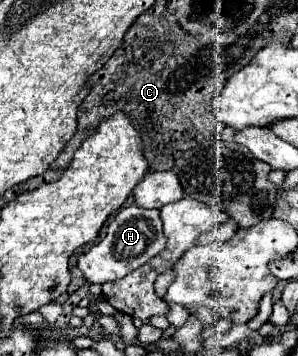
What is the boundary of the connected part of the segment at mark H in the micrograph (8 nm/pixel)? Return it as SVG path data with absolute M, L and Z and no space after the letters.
M132 204L128 208L122 208L116 218L110 222L106 236L100 240L100 244L92 246L88 252L84 252L78 258L78 268L84 272L88 282L110 282L124 278L132 270L146 264L150 258L158 256L166 246L166 236L162 232L162 218L160 210L148 210L138 208L138 204Z

